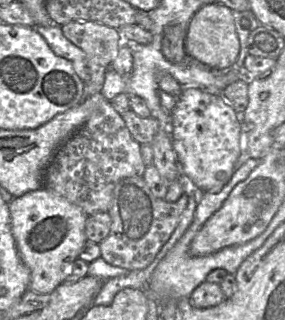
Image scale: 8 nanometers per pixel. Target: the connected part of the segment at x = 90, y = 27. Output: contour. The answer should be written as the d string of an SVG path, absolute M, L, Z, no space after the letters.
M72 21L62 25L61 31L86 55L89 80L84 83L83 99L101 93L105 73L123 42L118 31L92 21Z

